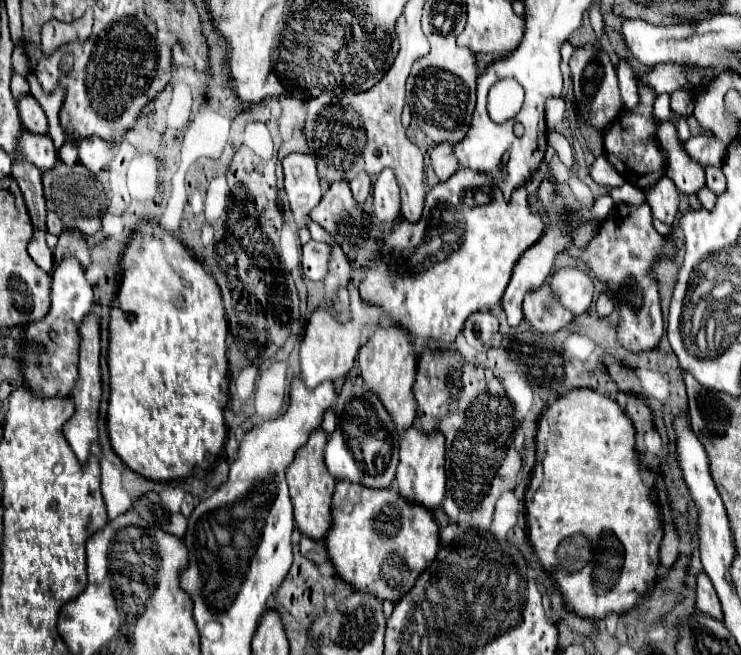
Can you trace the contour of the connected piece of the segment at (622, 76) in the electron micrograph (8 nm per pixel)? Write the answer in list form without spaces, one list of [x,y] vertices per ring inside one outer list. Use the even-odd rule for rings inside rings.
[[[619,60],[617,64],[617,76],[619,76],[619,88],[621,88],[621,98],[623,98],[623,110],[627,108],[635,108],[637,106],[637,82],[635,82],[635,74],[631,70],[629,60]]]

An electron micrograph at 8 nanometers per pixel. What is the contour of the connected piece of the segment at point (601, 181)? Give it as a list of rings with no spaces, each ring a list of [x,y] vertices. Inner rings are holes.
[[[605,156],[595,158],[595,162],[591,166],[591,178],[599,186],[607,186],[607,188],[615,188],[615,186],[623,186],[625,184],[625,178],[605,160]]]

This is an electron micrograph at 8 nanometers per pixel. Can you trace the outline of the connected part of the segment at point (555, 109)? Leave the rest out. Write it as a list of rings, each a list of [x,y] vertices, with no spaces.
[[[561,96],[547,98],[547,102],[545,102],[545,118],[547,118],[547,124],[551,126],[551,130],[555,130],[555,126],[563,120],[565,110],[567,110],[567,106],[565,106],[565,100]]]

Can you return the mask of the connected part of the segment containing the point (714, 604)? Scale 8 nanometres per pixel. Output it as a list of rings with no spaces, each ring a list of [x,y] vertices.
[[[705,572],[697,576],[697,610],[723,622],[723,610],[721,610],[717,592]]]

